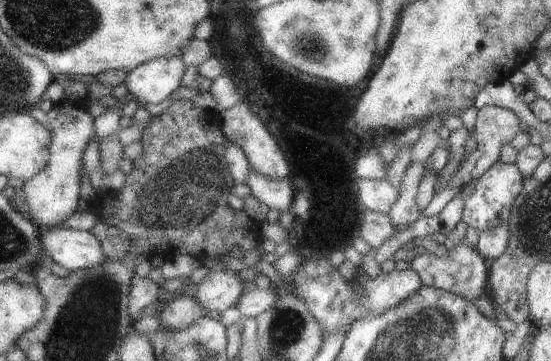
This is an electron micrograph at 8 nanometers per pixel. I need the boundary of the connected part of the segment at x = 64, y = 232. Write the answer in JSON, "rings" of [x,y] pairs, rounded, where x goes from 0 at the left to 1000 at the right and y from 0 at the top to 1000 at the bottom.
{"rings":[[[114,626],[91,629],[73,643],[73,684],[82,706],[123,745],[145,751],[181,740],[194,709],[181,668],[165,640],[145,640]]]}

